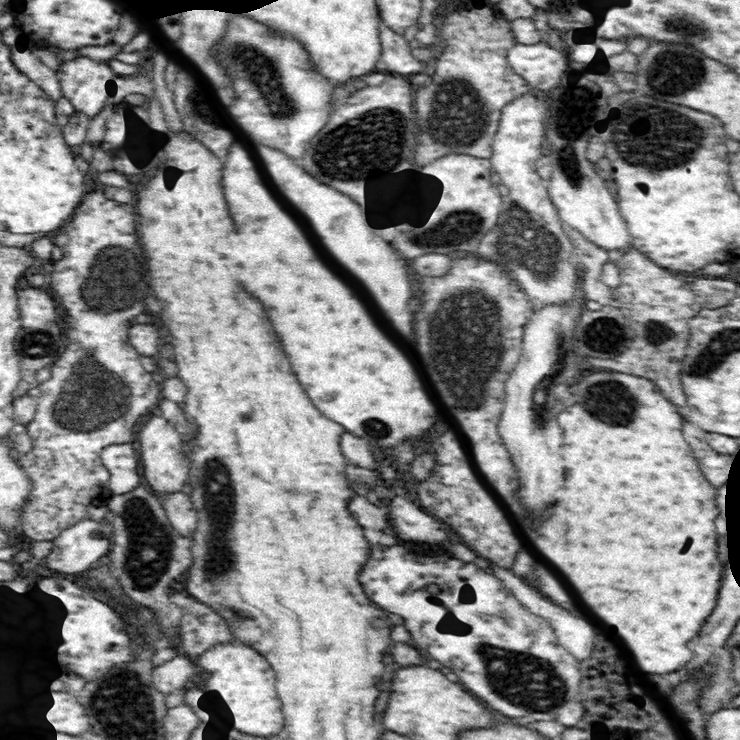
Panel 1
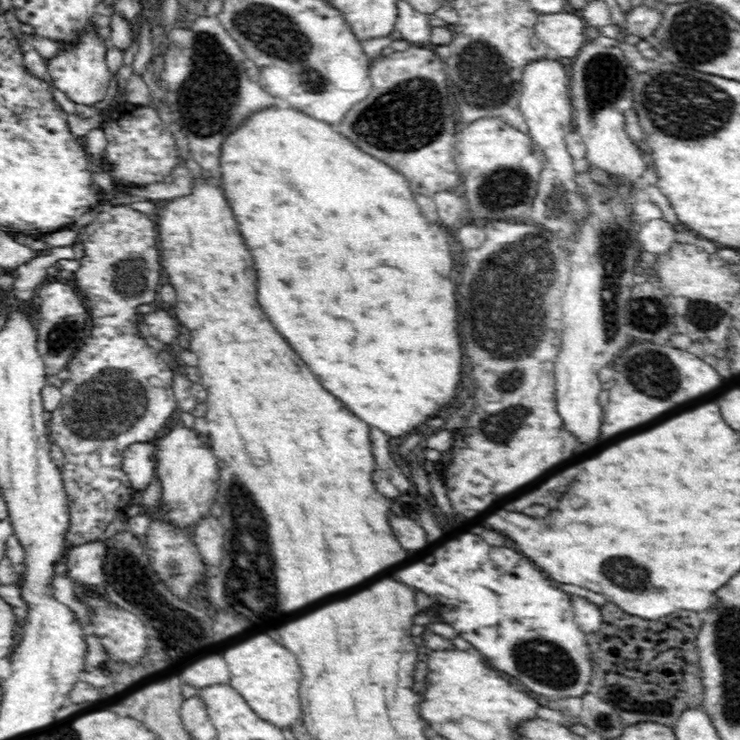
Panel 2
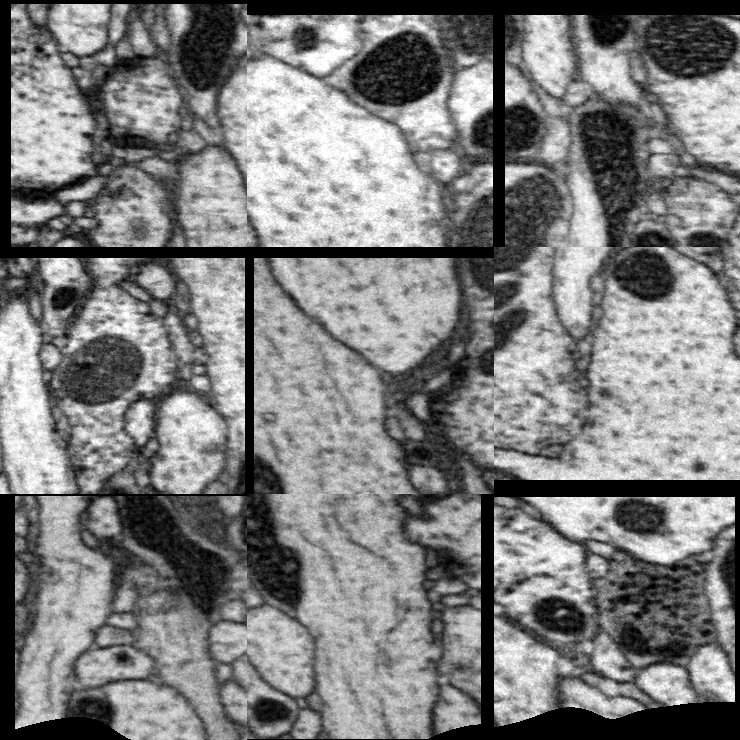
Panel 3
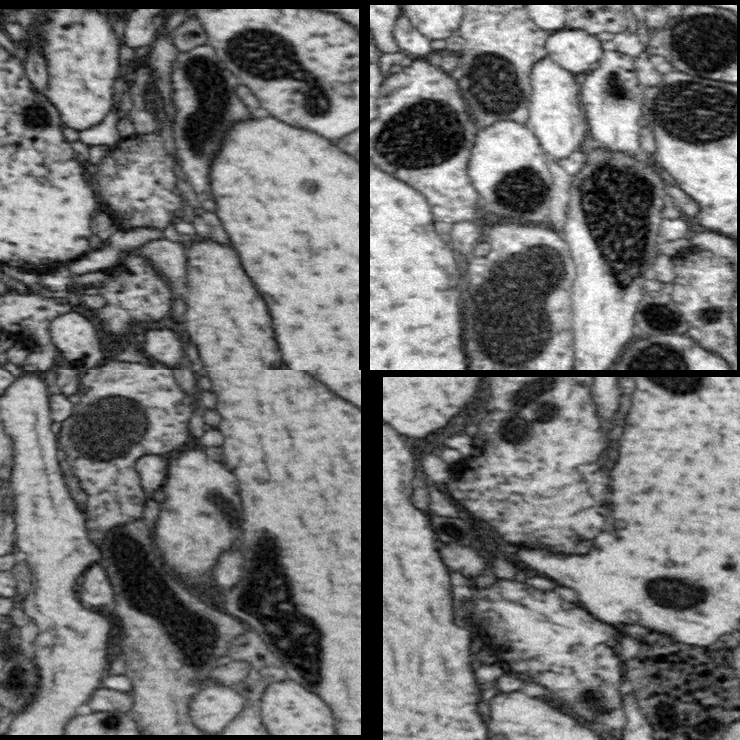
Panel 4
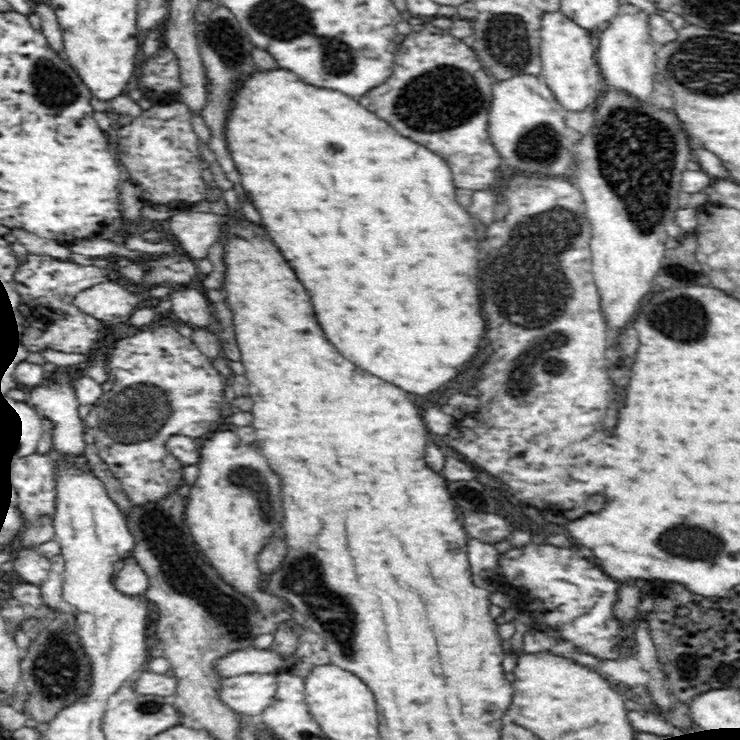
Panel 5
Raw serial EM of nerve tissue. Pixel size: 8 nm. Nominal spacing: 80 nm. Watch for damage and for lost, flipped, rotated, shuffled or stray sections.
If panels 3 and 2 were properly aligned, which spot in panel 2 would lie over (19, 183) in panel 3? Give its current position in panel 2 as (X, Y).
(13, 221)

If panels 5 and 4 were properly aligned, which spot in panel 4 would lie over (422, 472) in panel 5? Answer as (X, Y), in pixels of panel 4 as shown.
(411, 508)

